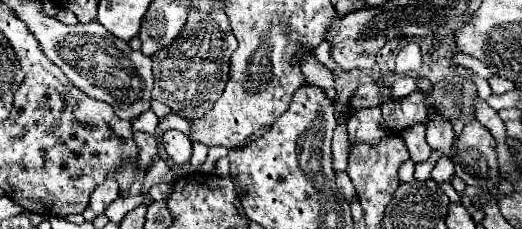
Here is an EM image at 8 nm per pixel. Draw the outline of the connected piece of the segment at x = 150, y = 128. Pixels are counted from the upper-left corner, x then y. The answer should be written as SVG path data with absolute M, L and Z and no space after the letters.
M146 111L144 115L140 115L140 119L132 121L134 131L144 131L144 133L150 133L150 135L156 133L156 125L158 125L158 117L154 115L154 111Z

